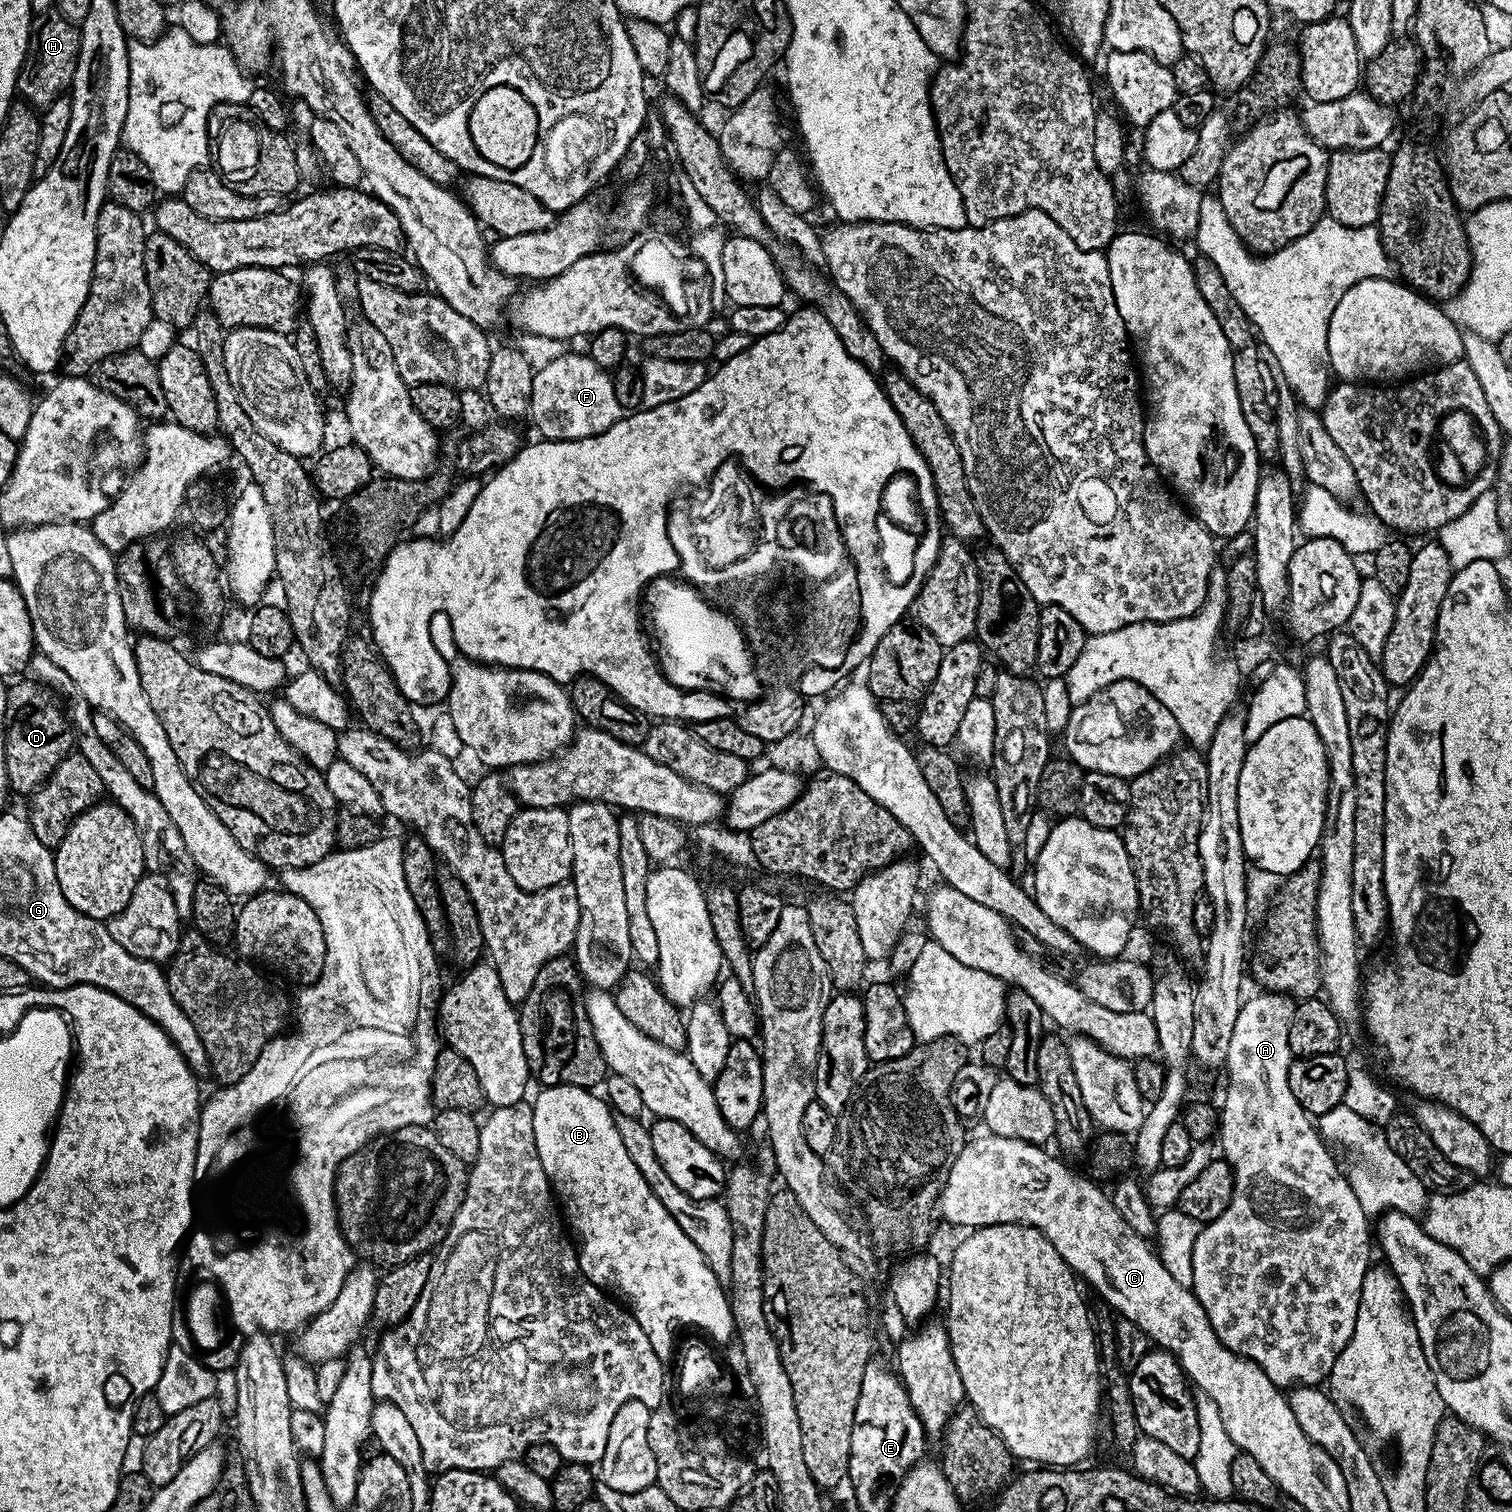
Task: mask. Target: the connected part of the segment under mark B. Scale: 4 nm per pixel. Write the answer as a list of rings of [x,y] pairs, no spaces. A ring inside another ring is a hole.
[[[554,1084],[539,1090],[536,1100],[531,1101],[534,1142],[542,1170],[546,1170],[546,1178],[558,1197],[563,1219],[578,1241],[580,1273],[594,1286],[615,1294],[621,1301],[628,1300],[624,1302],[638,1326],[646,1330],[646,1338],[650,1338],[650,1346],[654,1346],[654,1354],[658,1354],[660,1360],[669,1359],[676,1324],[693,1324],[716,1340],[731,1341],[734,1329],[725,1285],[712,1273],[698,1246],[686,1238],[682,1226],[674,1222],[666,1206],[658,1202],[654,1190],[650,1190],[646,1178],[642,1178],[642,1170],[634,1166],[618,1134],[612,1108],[599,1096],[600,1101],[595,1091],[586,1088]]]

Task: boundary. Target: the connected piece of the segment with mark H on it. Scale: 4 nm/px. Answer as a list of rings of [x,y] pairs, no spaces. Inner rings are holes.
[[[55,10],[35,13],[32,29],[28,31],[28,53],[16,80],[16,91],[23,103],[43,110],[50,107],[59,96],[65,95],[71,89],[79,53],[80,30],[77,25],[71,24],[62,13]]]

